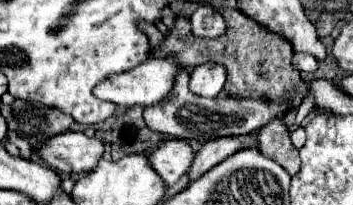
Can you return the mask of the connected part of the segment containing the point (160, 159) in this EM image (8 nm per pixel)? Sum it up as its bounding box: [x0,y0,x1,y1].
[148,140,194,186]

